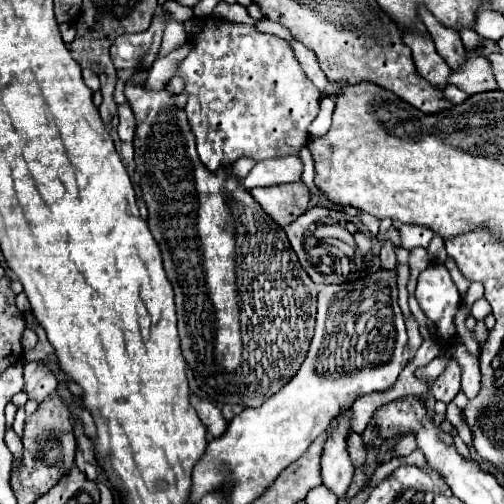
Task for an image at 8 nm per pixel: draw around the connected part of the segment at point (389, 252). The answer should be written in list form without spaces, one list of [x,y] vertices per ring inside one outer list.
[[[385,239],[383,241],[383,247],[381,247],[381,265],[385,267],[385,269],[395,269],[395,265],[397,265],[397,261],[395,261],[395,251],[393,251],[393,243],[389,241],[389,239]]]

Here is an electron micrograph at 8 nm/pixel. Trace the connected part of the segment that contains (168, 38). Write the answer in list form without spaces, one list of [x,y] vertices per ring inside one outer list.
[[[169,21],[165,25],[165,31],[163,31],[163,39],[161,39],[161,47],[157,51],[157,57],[165,57],[167,53],[175,51],[181,47],[181,43],[187,41],[187,33],[185,33],[185,27],[183,23],[179,21]]]

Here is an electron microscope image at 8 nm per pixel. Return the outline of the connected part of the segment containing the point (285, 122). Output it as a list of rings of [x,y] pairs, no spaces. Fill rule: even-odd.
[[[219,17],[201,19],[199,31],[193,33],[189,43],[191,51],[183,61],[179,61],[175,77],[185,81],[185,113],[203,165],[215,173],[219,167],[227,167],[239,157],[263,161],[277,155],[299,155],[311,139],[307,129],[319,113],[321,93],[305,75],[291,45],[277,35],[257,31],[253,25],[233,23]]]

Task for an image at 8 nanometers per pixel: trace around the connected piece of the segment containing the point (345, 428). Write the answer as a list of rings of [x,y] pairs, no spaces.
[[[339,417],[331,423],[329,429],[329,439],[325,443],[325,451],[321,455],[321,477],[323,485],[329,487],[339,499],[345,497],[351,477],[353,477],[353,465],[349,461],[347,449],[345,449],[345,439],[349,433],[349,421]]]

